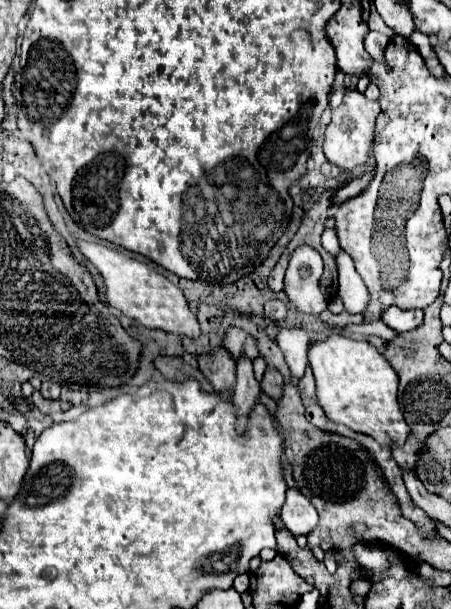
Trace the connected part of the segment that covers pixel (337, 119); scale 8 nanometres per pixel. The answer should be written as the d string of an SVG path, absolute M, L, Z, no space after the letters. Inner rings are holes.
M347 88L341 106L333 110L333 118L325 130L323 151L327 160L337 164L343 170L353 170L357 166L365 166L367 164L367 152L373 146L375 120L379 116L379 112L381 112L379 102L371 102L361 92Z

